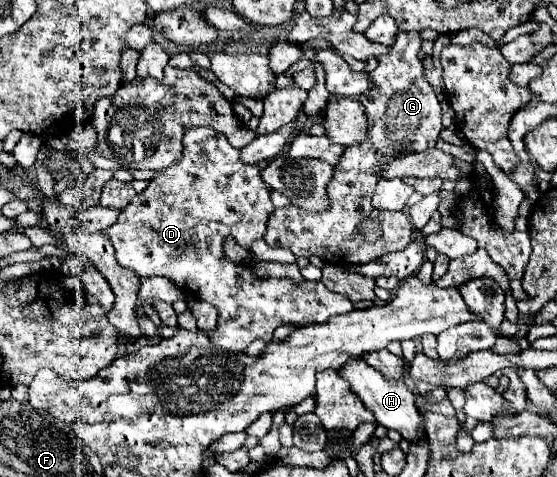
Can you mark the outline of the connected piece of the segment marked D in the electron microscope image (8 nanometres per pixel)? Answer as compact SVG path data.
M186 128L182 136L182 156L176 160L176 164L160 170L148 182L146 190L136 194L120 212L118 220L106 228L106 234L112 240L116 260L122 268L136 272L140 278L164 276L180 290L216 306L218 326L210 334L212 344L222 350L244 352L252 340L260 338L266 342L272 338L280 324L322 324L330 316L346 314L354 308L346 296L330 292L322 282L318 282L318 288L298 288L290 284L290 280L258 278L248 262L232 262L224 256L224 242L228 238L242 248L250 248L254 240L264 238L266 222L274 212L270 194L272 188L262 180L260 168L242 164L242 160L238 160L238 150L228 144L226 136L214 132L212 128Z

